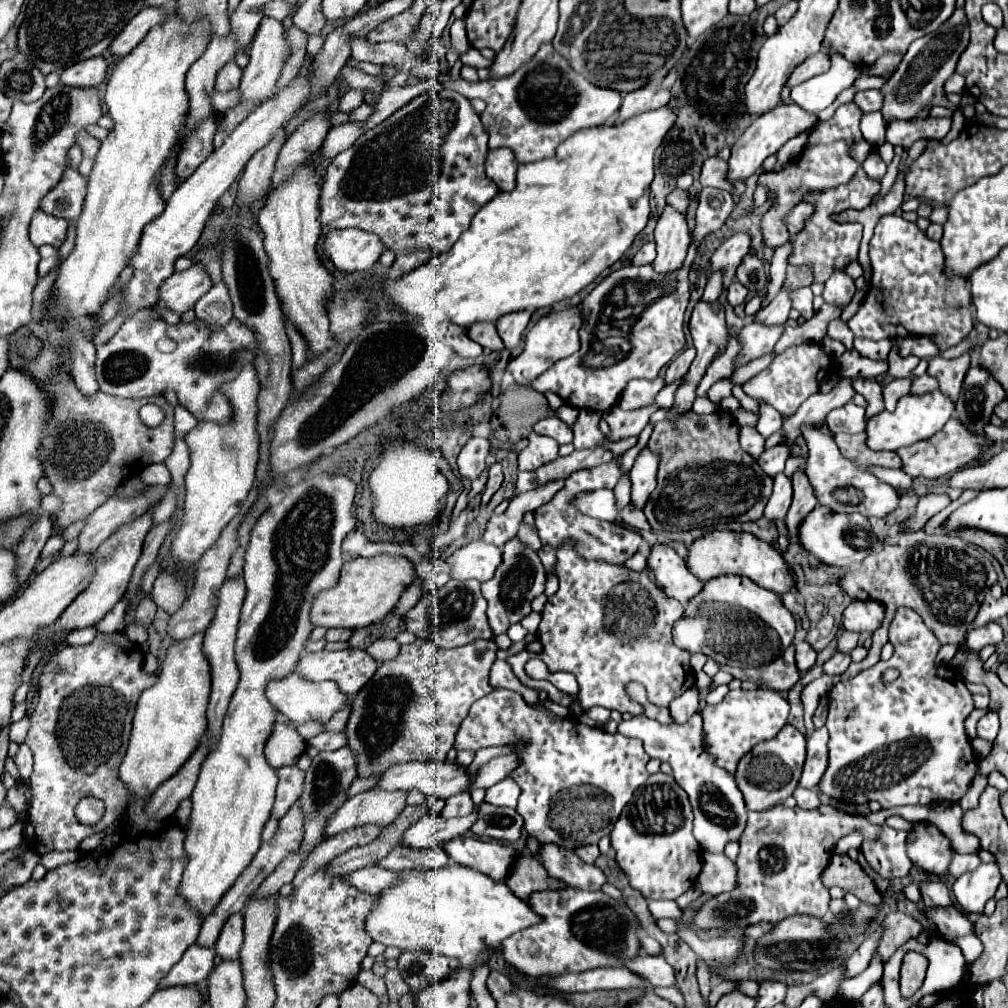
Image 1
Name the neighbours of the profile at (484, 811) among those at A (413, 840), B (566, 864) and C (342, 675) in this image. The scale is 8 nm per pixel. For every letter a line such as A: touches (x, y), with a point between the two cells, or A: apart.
A: touches (476, 819)
B: apart
C: apart

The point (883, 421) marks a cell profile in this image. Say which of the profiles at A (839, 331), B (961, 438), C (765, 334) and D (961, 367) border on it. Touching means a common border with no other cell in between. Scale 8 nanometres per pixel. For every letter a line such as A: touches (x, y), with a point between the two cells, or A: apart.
A: apart
B: touches (927, 437)
C: apart
D: touches (947, 395)

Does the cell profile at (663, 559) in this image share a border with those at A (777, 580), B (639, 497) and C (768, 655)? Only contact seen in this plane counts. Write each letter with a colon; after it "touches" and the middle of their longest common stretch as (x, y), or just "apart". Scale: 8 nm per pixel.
A: touches (692, 572)
B: apart
C: touches (696, 594)

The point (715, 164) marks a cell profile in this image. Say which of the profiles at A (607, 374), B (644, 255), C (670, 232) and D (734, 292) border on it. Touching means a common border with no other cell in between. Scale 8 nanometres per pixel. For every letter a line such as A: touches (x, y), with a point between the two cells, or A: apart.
A: touches (718, 187)
B: apart
C: apart
D: apart

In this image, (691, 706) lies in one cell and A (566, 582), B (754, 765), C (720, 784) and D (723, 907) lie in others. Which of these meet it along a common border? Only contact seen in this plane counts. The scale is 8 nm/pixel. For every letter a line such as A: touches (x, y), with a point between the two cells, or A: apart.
A: touches (680, 695)
B: apart
C: touches (686, 720)
D: apart

